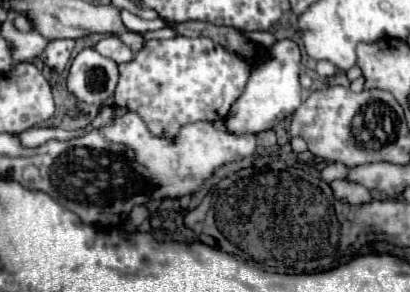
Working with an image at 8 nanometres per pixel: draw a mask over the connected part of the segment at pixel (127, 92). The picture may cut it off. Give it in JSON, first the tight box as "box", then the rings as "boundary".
{"box":[115,38,249,142],"boundary":[[[211,38],[147,40],[133,60],[119,64],[115,108],[135,112],[153,136],[173,142],[181,126],[191,122],[215,122],[229,114],[231,104],[243,94],[249,80],[249,64]]]}

